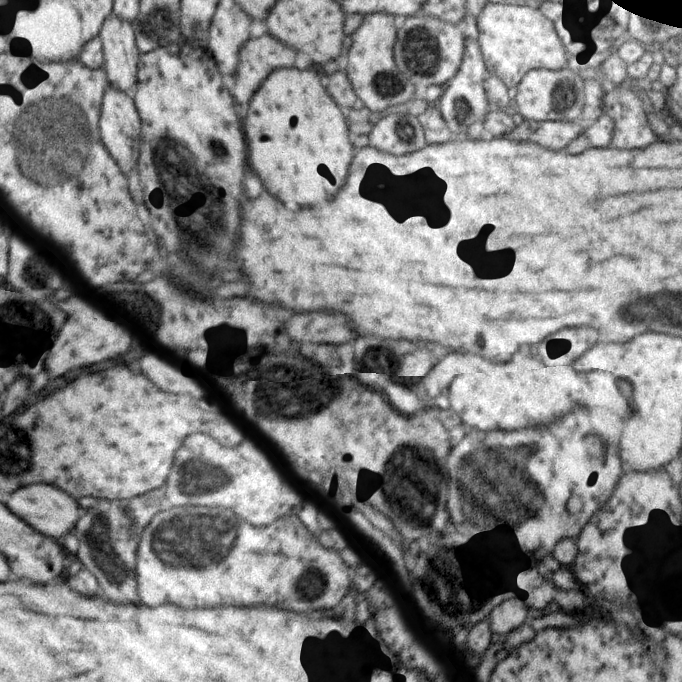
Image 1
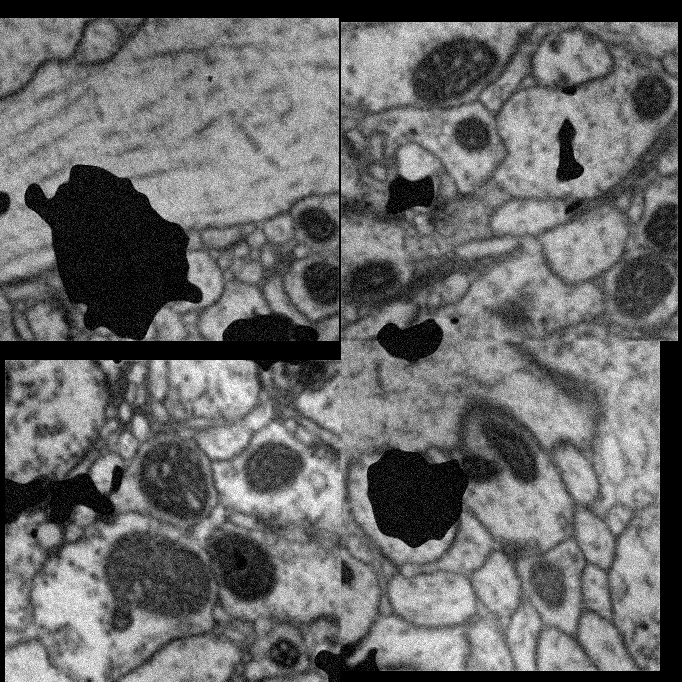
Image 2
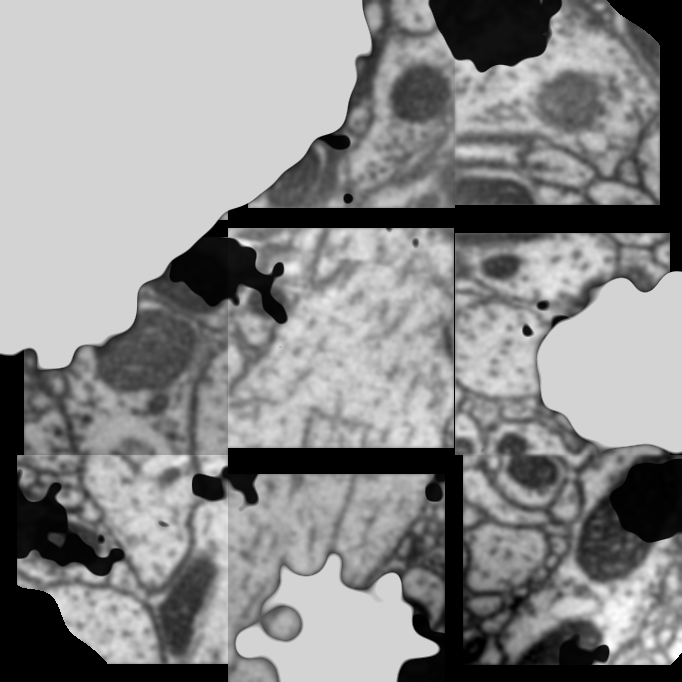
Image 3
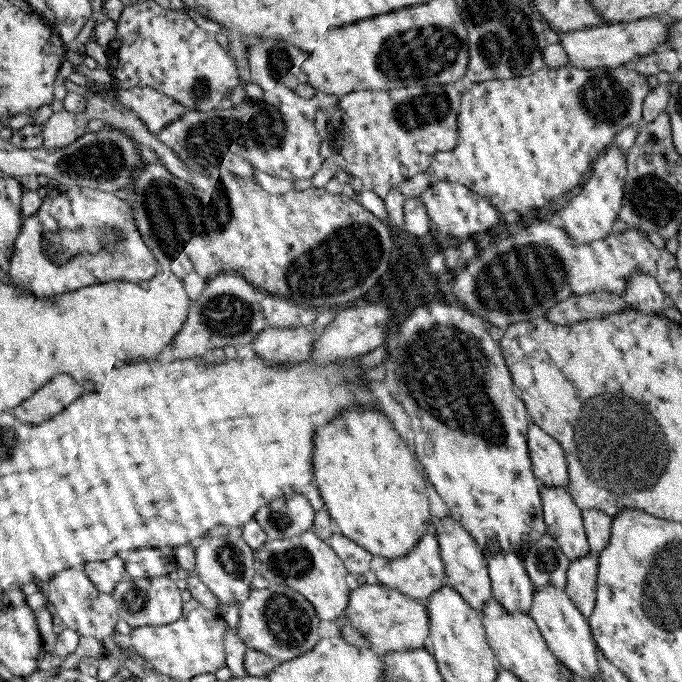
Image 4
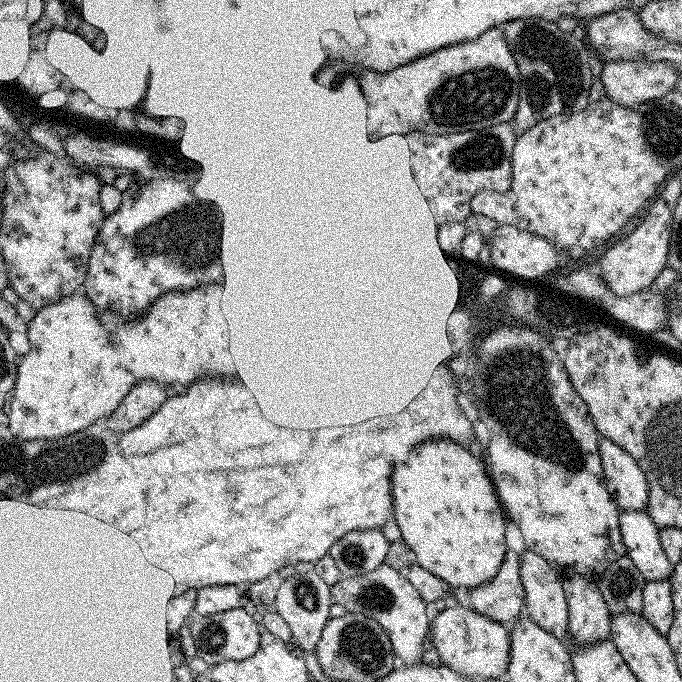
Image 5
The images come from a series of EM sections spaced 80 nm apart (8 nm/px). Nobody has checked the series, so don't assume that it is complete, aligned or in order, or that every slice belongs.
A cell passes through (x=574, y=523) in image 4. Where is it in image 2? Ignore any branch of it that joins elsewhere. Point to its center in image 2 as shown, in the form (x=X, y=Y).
(x=591, y=534)

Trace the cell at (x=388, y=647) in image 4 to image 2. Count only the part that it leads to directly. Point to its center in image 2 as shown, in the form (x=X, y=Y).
(x=444, y=599)

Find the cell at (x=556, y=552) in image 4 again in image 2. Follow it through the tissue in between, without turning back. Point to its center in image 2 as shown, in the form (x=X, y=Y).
(x=552, y=580)

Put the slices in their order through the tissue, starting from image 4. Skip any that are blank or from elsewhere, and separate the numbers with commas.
4, 5, 1, 3, 2

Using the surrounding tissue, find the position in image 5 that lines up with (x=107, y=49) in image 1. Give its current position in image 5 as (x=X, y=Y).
(x=660, y=554)

